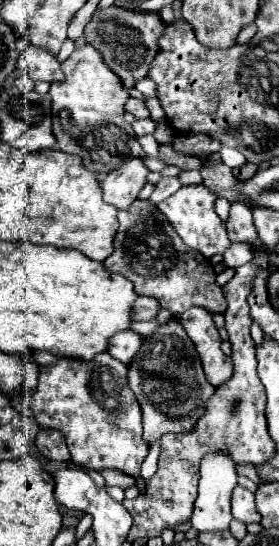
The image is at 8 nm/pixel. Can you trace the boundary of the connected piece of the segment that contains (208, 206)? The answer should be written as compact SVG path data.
M189 185L189 187L181 187L177 193L167 197L165 201L157 203L157 209L173 225L173 229L177 231L177 235L183 239L183 243L187 247L197 249L201 255L205 255L209 259L215 253L223 253L231 245L227 231L225 231L219 215L215 213L215 201L217 201L215 193L209 191L205 185Z

